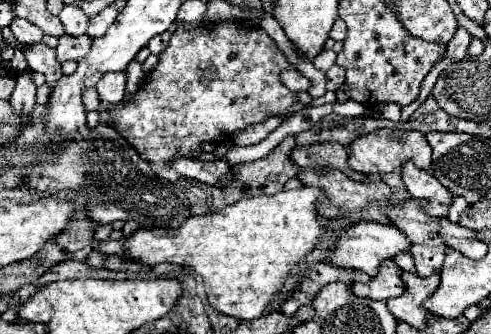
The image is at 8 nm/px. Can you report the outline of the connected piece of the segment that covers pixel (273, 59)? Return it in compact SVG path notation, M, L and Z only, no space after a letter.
M229 22L215 24L213 28L201 26L197 30L179 26L171 36L169 46L159 56L157 68L145 76L135 96L131 100L121 100L119 104L99 102L99 106L109 112L111 122L119 128L117 132L143 154L147 162L165 166L191 152L201 152L203 142L227 138L237 130L245 130L247 126L277 116L293 106L297 98L279 82L279 74L285 68L291 68L289 62L263 28L237 28Z

